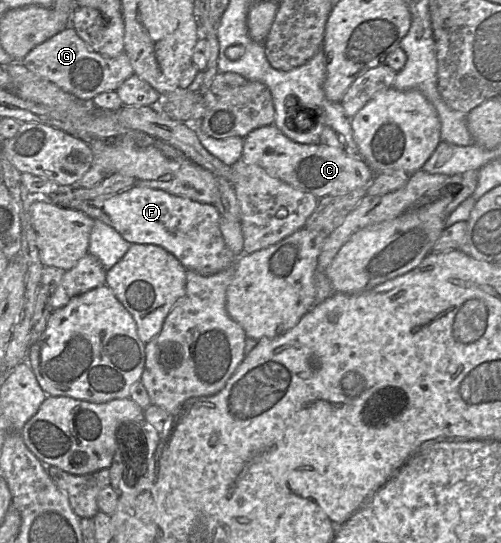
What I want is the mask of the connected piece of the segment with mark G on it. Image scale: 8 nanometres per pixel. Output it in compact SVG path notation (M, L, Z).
M72 26L35 47L22 63L34 74L83 101L92 101L103 92L116 91L126 79L134 75L126 53L114 58L104 57L93 51Z

